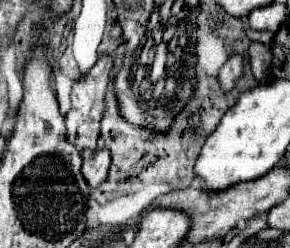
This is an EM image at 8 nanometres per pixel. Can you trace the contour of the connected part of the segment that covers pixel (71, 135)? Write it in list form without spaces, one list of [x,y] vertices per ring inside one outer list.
[[[109,54],[99,56],[95,66],[77,78],[77,82],[71,88],[71,110],[67,112],[65,124],[67,124],[67,142],[71,142],[75,148],[85,150],[97,148],[97,138],[99,138],[99,126],[105,110],[105,92],[109,86],[109,72],[113,68],[113,58]]]

